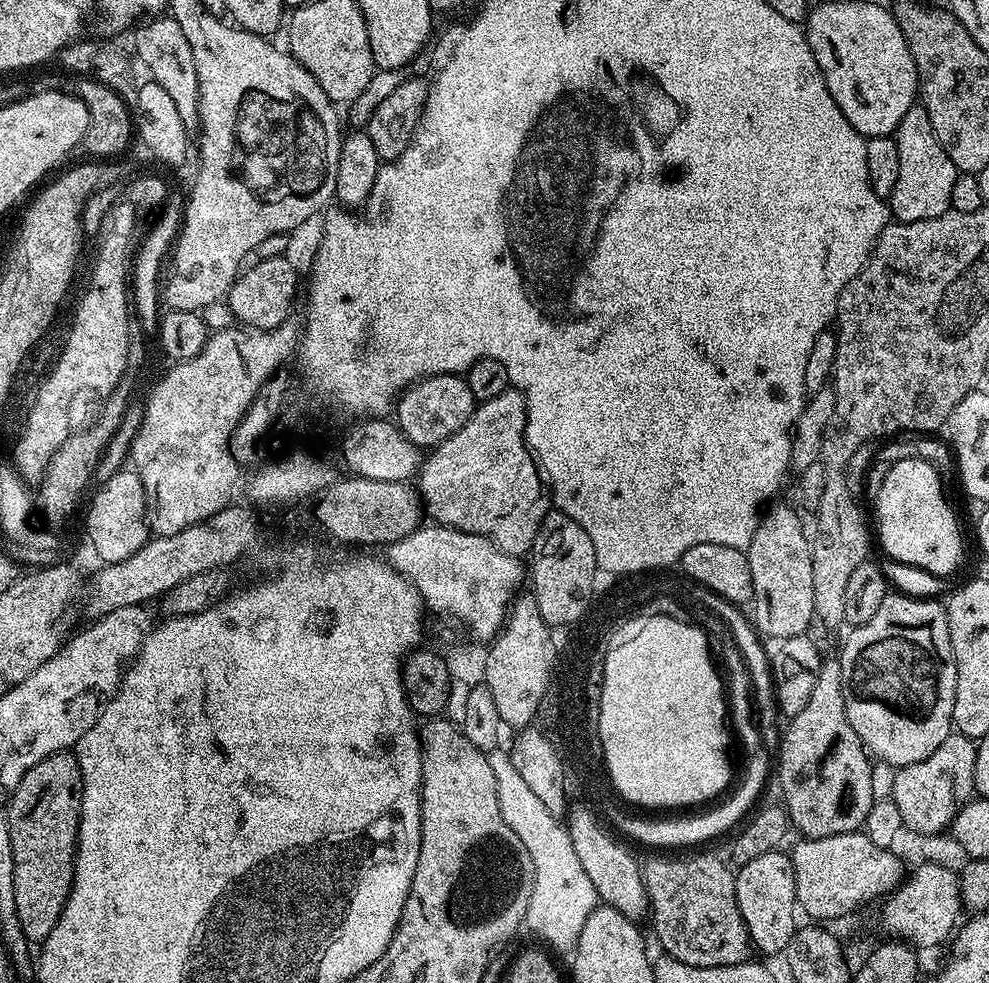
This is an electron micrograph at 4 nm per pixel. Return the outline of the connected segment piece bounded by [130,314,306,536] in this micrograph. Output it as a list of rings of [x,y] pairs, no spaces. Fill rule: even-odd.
[[[293,314],[287,322],[271,330],[254,331],[244,326],[233,326],[213,331],[197,356],[173,363],[172,369],[153,386],[148,404],[143,405],[144,417],[132,443],[130,460],[144,483],[146,518],[149,529],[156,536],[178,534],[190,526],[201,524],[203,520],[209,520],[233,503],[232,491],[236,488],[241,465],[232,454],[232,432],[273,377],[275,372],[272,371],[295,348],[297,351],[305,323],[303,315]]]

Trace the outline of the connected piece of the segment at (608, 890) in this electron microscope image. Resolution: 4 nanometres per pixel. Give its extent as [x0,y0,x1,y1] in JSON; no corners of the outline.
[566,804,649,921]

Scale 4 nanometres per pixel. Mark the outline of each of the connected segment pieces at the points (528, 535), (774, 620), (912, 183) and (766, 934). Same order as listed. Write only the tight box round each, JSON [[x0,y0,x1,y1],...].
[[418,386,550,558],[746,503,816,642],[890,102,958,223],[735,850,798,957]]

